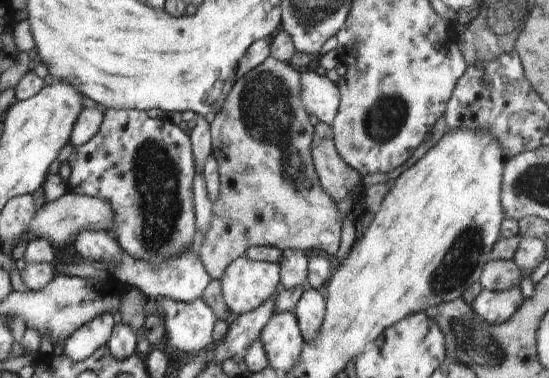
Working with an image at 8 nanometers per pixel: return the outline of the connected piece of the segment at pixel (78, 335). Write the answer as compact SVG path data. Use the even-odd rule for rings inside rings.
M111 313L96 316L64 342L62 354L75 362L89 359L98 348L107 344L117 319Z

